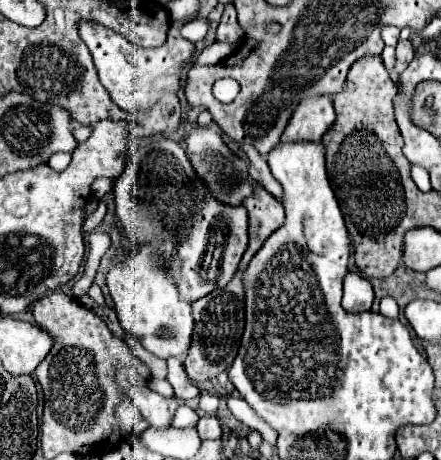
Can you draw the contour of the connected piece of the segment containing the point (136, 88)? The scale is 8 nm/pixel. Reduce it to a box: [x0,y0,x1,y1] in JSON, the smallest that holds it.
[80,23,194,113]

